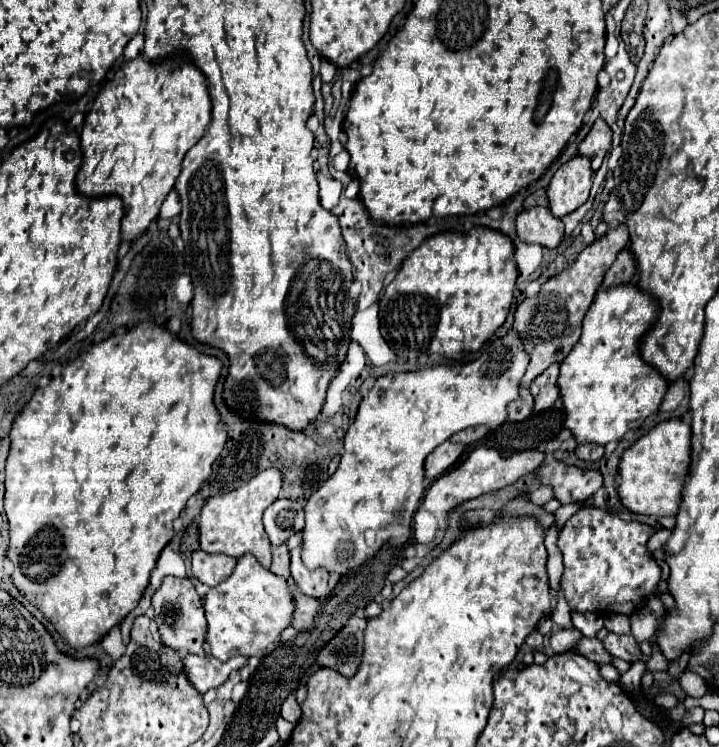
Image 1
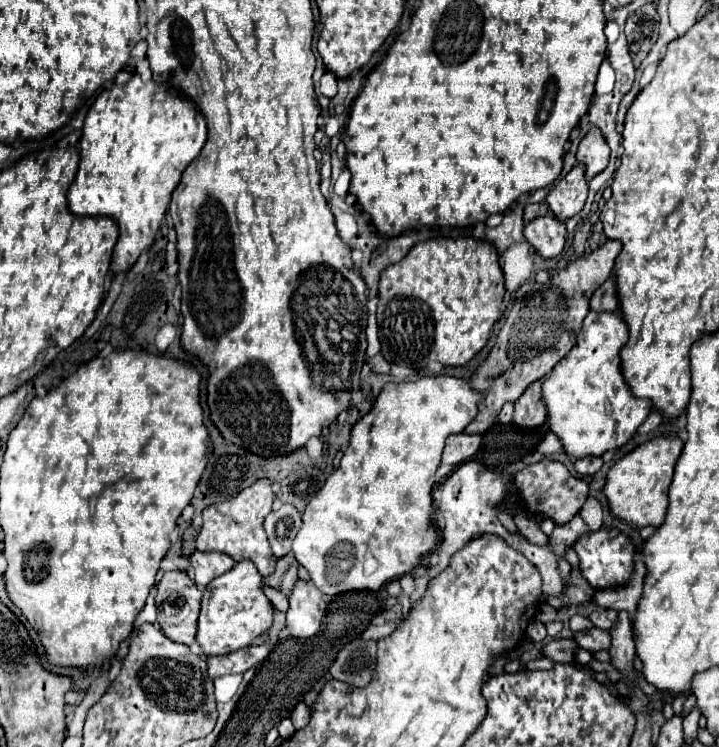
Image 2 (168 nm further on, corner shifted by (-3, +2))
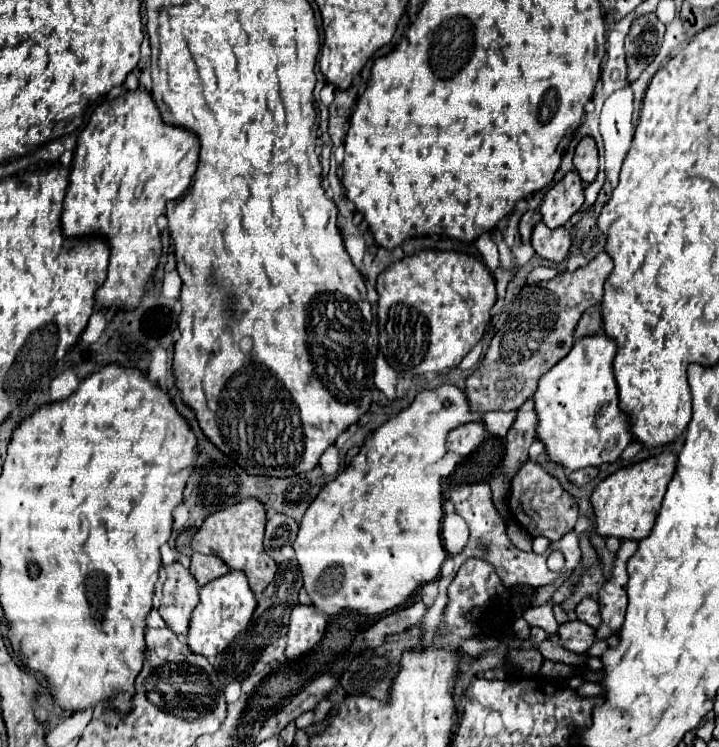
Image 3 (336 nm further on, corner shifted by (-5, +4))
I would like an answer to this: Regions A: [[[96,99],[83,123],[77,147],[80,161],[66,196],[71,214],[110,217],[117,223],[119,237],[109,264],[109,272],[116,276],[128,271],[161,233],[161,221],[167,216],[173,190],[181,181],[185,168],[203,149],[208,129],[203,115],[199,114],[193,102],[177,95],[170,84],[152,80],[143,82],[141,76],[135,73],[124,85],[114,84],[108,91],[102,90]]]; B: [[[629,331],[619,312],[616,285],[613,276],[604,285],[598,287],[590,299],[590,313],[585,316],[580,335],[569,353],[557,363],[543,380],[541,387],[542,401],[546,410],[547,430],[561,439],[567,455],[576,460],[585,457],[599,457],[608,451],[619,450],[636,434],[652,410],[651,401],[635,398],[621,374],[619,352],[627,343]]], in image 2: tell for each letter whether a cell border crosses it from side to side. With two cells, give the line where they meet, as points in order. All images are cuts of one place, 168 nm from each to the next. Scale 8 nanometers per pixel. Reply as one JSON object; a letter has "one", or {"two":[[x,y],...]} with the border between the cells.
{"A":"one","B":{"two":[[618,311],[604,311],[590,312]]}}

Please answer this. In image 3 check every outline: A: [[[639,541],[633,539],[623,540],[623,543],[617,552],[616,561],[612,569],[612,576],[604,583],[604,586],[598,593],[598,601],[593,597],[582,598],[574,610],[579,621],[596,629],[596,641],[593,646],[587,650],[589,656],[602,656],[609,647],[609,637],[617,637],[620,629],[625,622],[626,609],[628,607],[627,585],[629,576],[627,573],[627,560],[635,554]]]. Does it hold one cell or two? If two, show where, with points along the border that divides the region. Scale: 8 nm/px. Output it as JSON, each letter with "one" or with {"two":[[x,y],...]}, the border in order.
{"A":{"two":[[598,601],[601,621],[596,630]]}}

